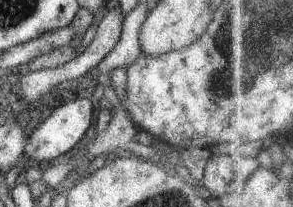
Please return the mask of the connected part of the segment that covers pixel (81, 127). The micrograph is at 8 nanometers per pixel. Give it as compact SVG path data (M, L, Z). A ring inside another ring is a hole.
M75 96L68 99L65 105L54 109L50 117L27 137L26 160L29 159L32 164L37 164L52 161L67 153L82 140L92 125L92 119L94 119L94 105L92 105L91 99L79 99Z

